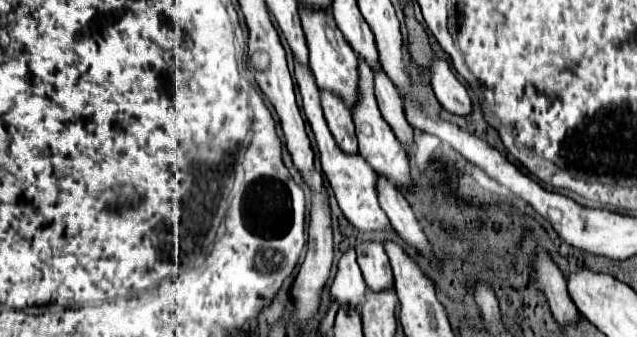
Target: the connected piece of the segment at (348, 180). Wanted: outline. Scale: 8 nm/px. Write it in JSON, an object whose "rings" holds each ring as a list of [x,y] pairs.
{"rings":[[[295,63],[295,77],[297,77],[301,97],[303,97],[305,117],[313,129],[313,135],[315,135],[315,141],[319,147],[319,159],[321,159],[323,173],[335,191],[335,197],[337,197],[337,203],[339,203],[343,215],[361,233],[375,233],[375,231],[391,233],[391,223],[379,205],[375,171],[371,171],[371,167],[367,167],[367,161],[361,155],[343,155],[343,151],[339,151],[337,143],[331,139],[331,131],[327,131],[327,123],[323,119],[323,111],[319,105],[319,89],[315,87],[315,77],[311,75],[311,71],[307,67],[299,67]]]}

